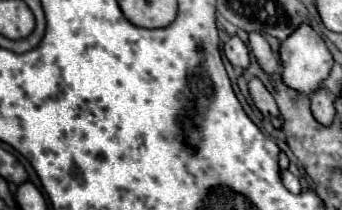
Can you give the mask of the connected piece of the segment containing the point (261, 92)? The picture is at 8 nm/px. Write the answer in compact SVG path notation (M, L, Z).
M252 79L248 83L248 89L250 89L250 95L254 99L254 105L260 109L260 113L264 115L264 119L270 119L270 121L280 121L280 111L278 111L278 105L274 101L274 97L270 95L270 91L264 87L264 83L260 79Z

